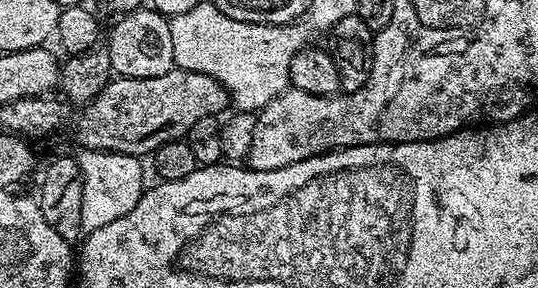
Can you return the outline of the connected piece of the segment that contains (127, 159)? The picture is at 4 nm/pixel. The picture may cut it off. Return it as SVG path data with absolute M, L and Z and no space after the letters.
M85 150L78 154L84 188L82 190L82 228L84 234L94 232L113 220L122 220L144 195L146 181L141 159L134 154L115 154L109 150Z

